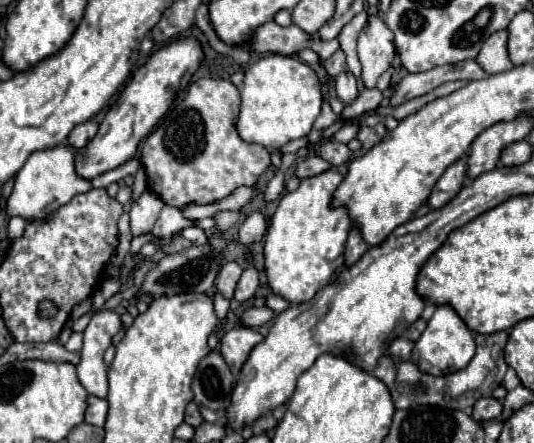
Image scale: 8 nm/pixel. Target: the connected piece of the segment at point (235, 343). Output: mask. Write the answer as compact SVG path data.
M232 328L222 336L220 354L224 356L224 360L230 366L234 376L238 376L250 350L262 340L264 340L262 334L256 330L250 330L250 328Z

